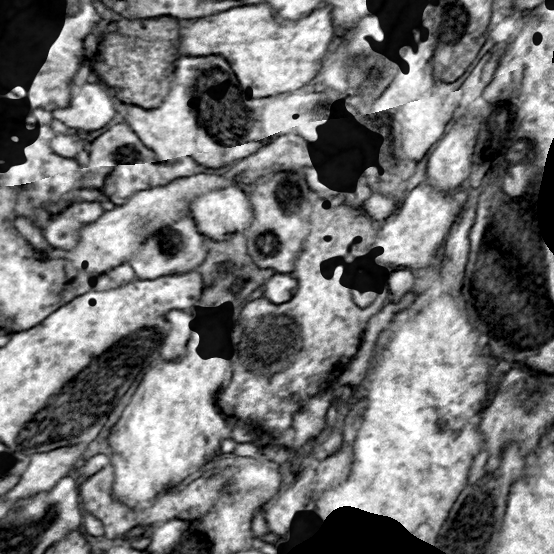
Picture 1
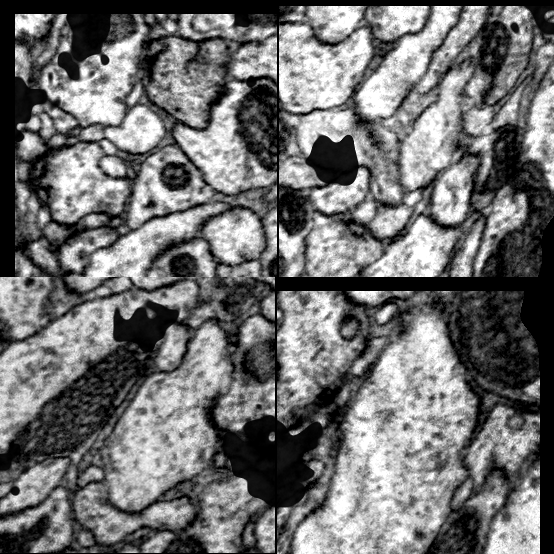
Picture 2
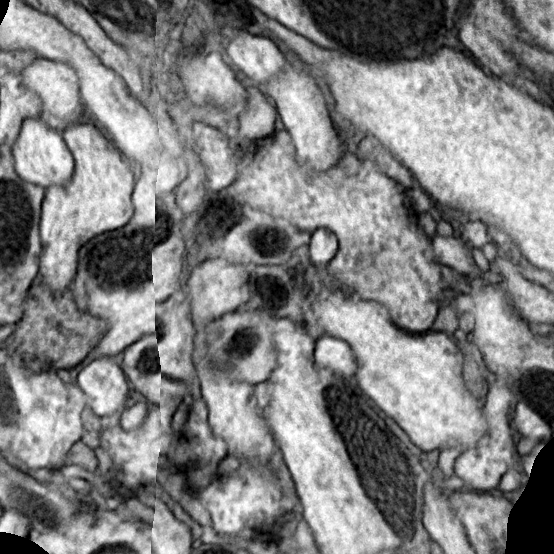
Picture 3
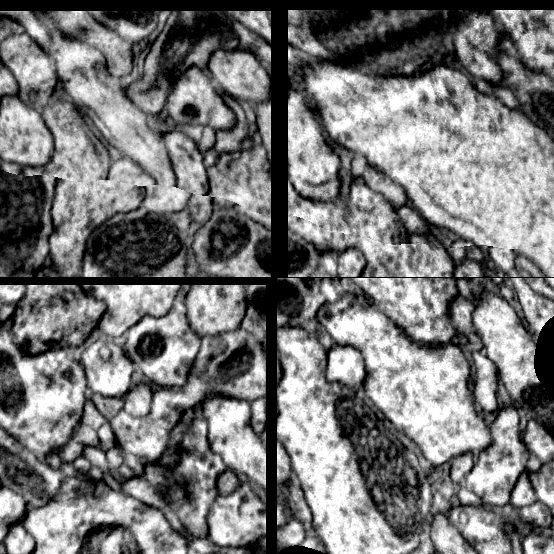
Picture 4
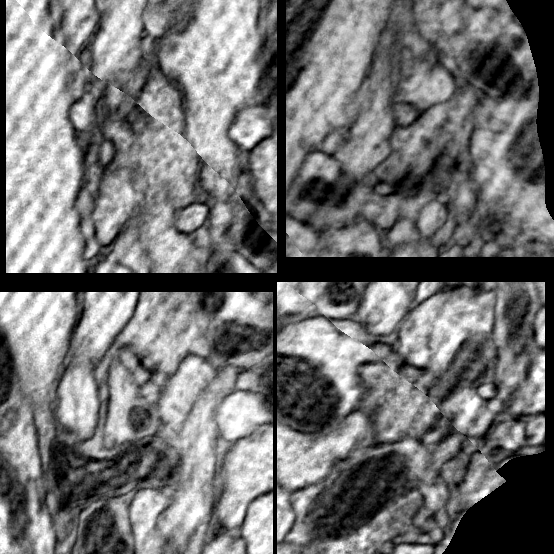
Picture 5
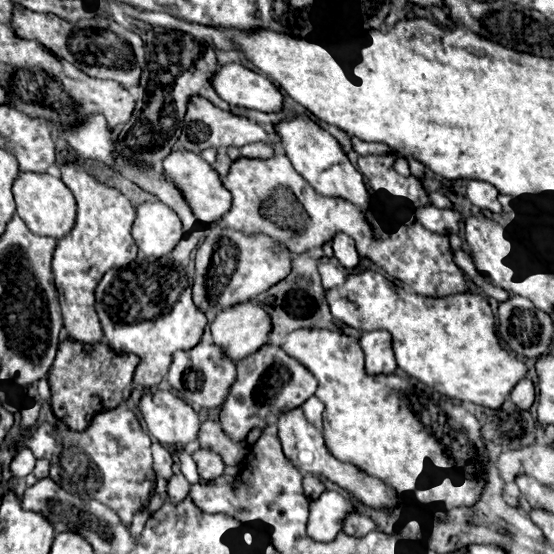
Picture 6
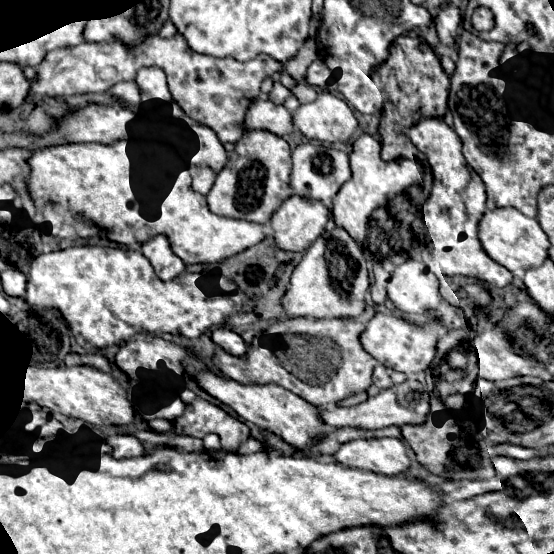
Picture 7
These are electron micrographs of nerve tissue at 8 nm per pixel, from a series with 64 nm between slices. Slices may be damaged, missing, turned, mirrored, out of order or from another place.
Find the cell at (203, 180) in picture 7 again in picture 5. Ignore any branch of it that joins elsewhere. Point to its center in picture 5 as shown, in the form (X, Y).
(331, 143)

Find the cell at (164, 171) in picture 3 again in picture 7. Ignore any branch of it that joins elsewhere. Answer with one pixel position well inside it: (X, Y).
(413, 289)

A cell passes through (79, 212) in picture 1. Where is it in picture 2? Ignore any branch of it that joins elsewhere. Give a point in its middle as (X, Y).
(73, 256)

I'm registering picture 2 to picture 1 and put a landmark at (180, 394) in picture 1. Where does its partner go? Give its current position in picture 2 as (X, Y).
(175, 407)

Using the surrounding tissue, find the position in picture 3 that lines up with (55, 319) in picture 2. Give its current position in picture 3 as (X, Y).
(285, 463)

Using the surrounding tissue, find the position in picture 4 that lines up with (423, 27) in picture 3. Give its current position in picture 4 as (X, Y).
(421, 45)

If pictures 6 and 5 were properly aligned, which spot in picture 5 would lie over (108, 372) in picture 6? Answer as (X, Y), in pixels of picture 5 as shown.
(390, 387)

